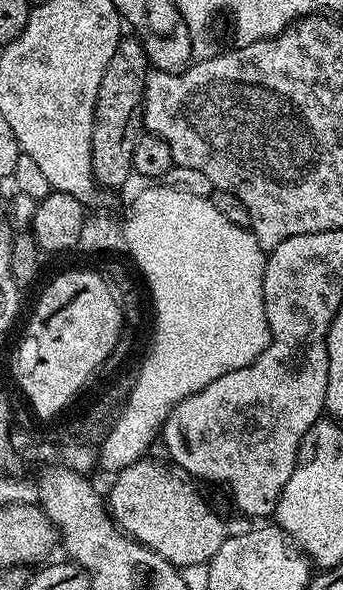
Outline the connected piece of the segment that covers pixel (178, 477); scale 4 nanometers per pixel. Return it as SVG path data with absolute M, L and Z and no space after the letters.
M142 457L116 472L107 494L108 512L120 530L157 551L176 568L208 564L229 535L224 521L211 511L195 487L194 478L167 459Z

